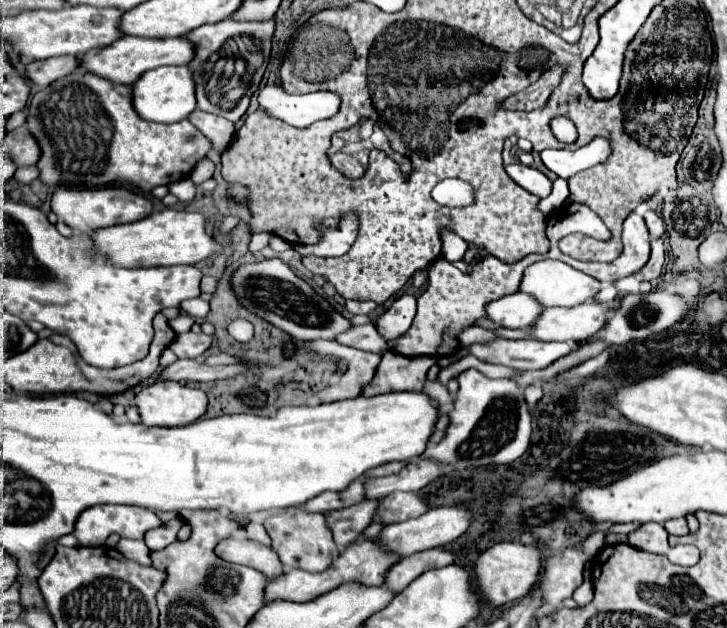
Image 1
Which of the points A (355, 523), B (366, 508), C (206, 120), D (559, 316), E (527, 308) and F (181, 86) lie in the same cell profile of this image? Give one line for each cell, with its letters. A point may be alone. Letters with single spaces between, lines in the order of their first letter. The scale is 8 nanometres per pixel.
A B
C
D
E
F

